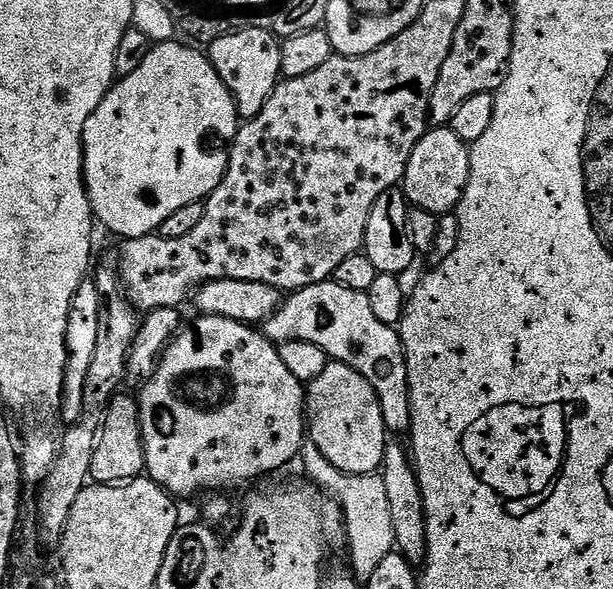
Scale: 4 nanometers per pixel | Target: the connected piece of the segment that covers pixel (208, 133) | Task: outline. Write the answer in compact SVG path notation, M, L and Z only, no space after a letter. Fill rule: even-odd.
M180 39L161 41L153 44L150 55L142 59L142 63L136 70L130 71L130 75L119 78L113 84L111 91L98 103L98 111L86 119L84 128L84 185L88 188L88 198L92 204L92 216L97 222L100 221L112 233L117 233L120 239L135 239L138 237L151 237L174 215L181 207L199 201L207 202L208 196L222 183L222 179L228 170L228 154L232 148L232 140L240 129L242 118L236 109L236 99L232 92L222 83L218 71L214 71L211 59L207 52L193 47Z

